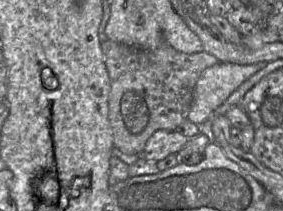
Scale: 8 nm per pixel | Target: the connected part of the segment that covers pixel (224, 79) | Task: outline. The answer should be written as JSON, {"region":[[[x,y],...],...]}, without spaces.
{"region":[[[218,62],[205,69],[195,85],[187,119],[202,126],[245,80],[266,65],[266,62],[251,65]]]}

